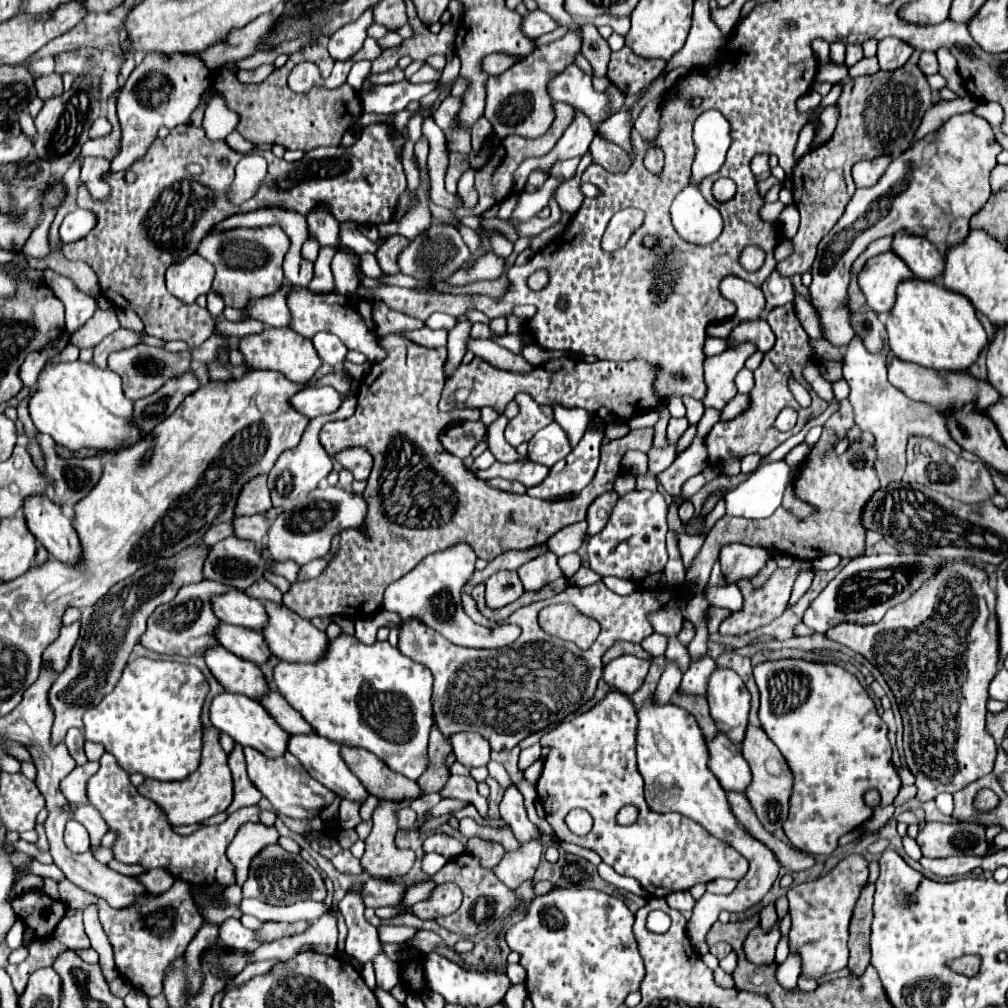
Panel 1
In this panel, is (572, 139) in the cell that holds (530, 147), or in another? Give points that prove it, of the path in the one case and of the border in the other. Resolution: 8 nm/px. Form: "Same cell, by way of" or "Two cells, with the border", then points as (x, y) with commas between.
Two cells, with the border (515, 192), (514, 175), (518, 167), (525, 160), (529, 160), (529, 158), (547, 155), (556, 146), (567, 126), (571, 123), (575, 108)

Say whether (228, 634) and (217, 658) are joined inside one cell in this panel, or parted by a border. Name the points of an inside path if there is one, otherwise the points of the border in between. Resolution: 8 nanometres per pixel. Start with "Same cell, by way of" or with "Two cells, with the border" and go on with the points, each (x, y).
Two cells, with the border (220, 645), (224, 649), (230, 651), (230, 653), (234, 653), (234, 655), (240, 657), (240, 659), (251, 661), (252, 663), (261, 666)

